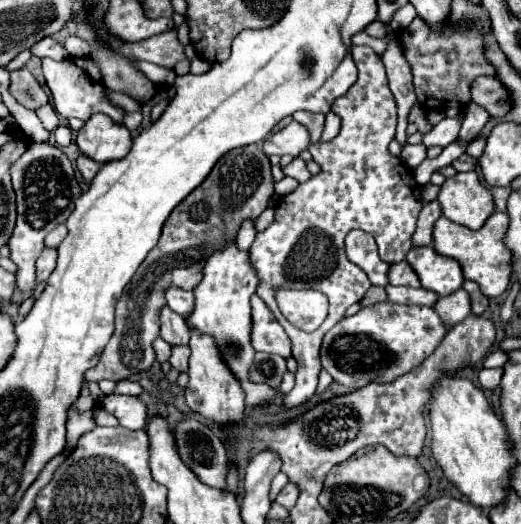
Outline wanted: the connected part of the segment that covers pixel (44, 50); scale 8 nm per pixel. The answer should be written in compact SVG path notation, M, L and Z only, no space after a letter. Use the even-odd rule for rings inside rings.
M50 36L42 38L40 42L36 42L30 48L30 52L34 56L38 56L38 58L52 58L52 60L64 60L64 58L68 58L66 48L62 44L58 44L58 42L54 42Z

